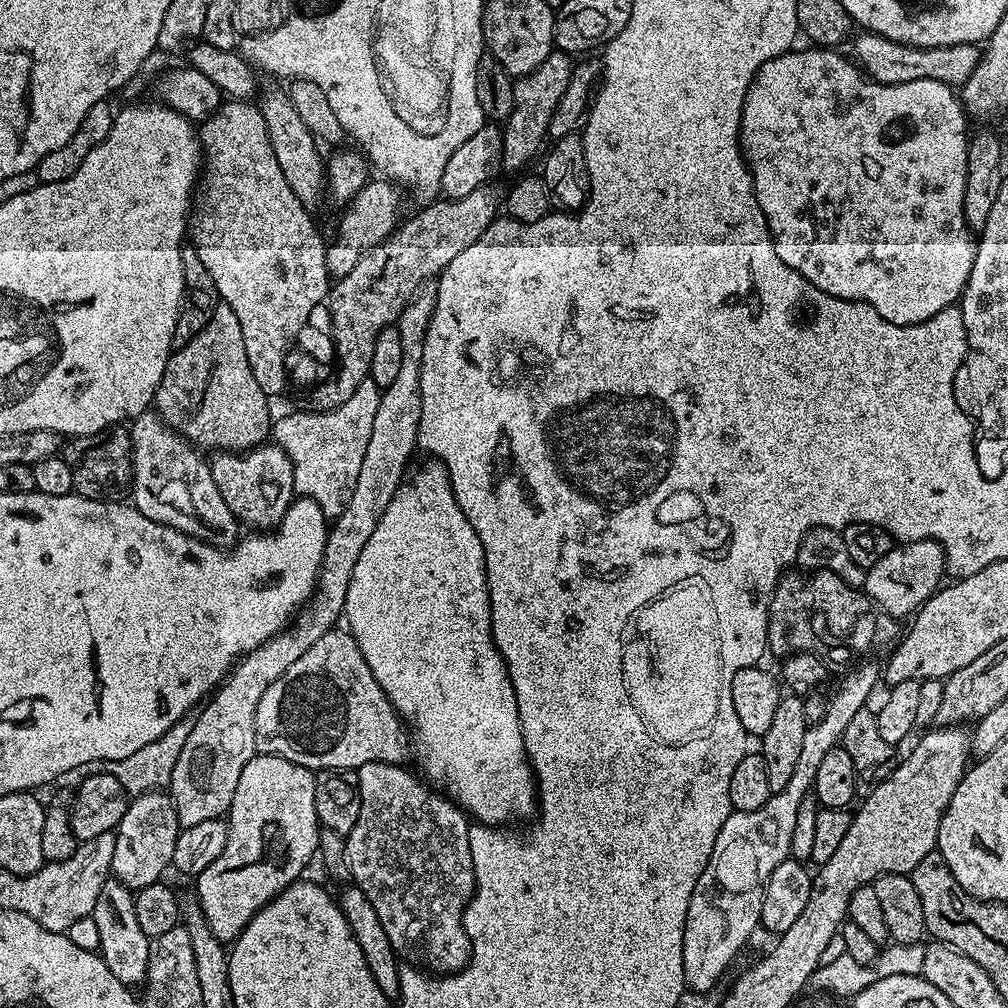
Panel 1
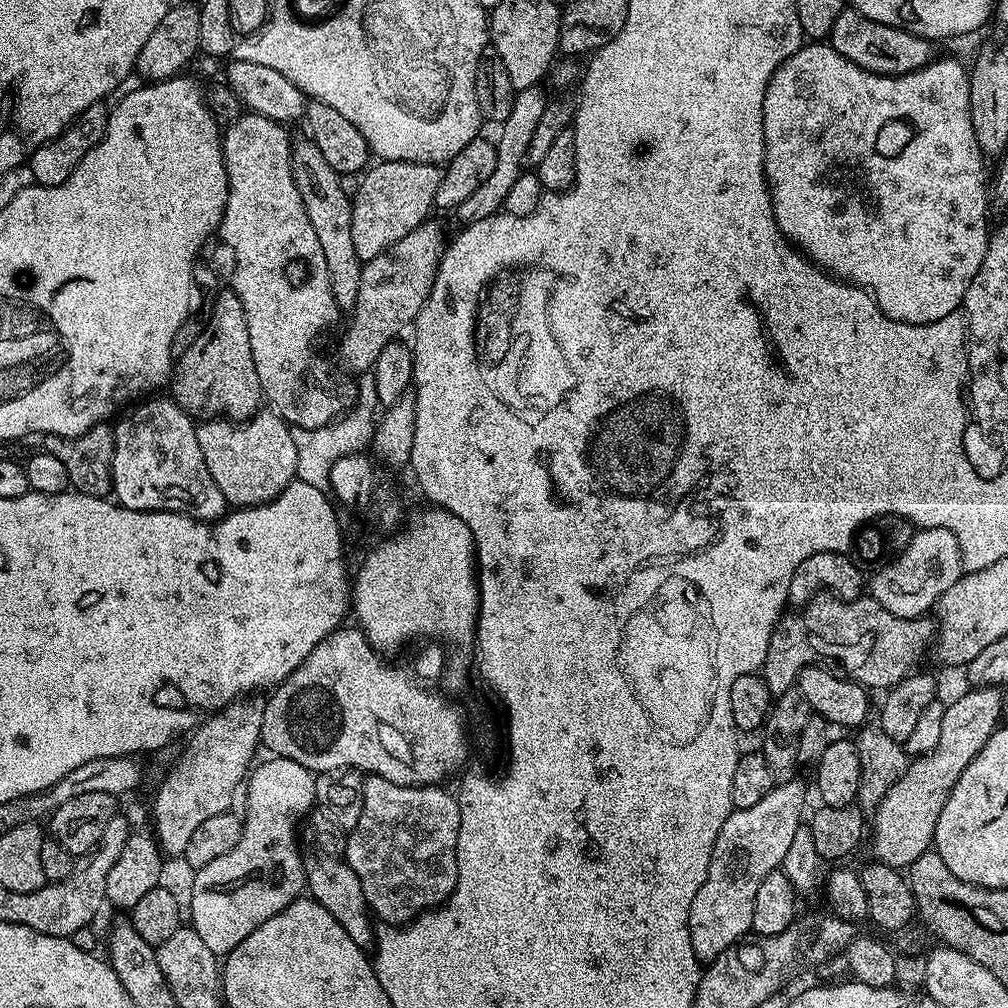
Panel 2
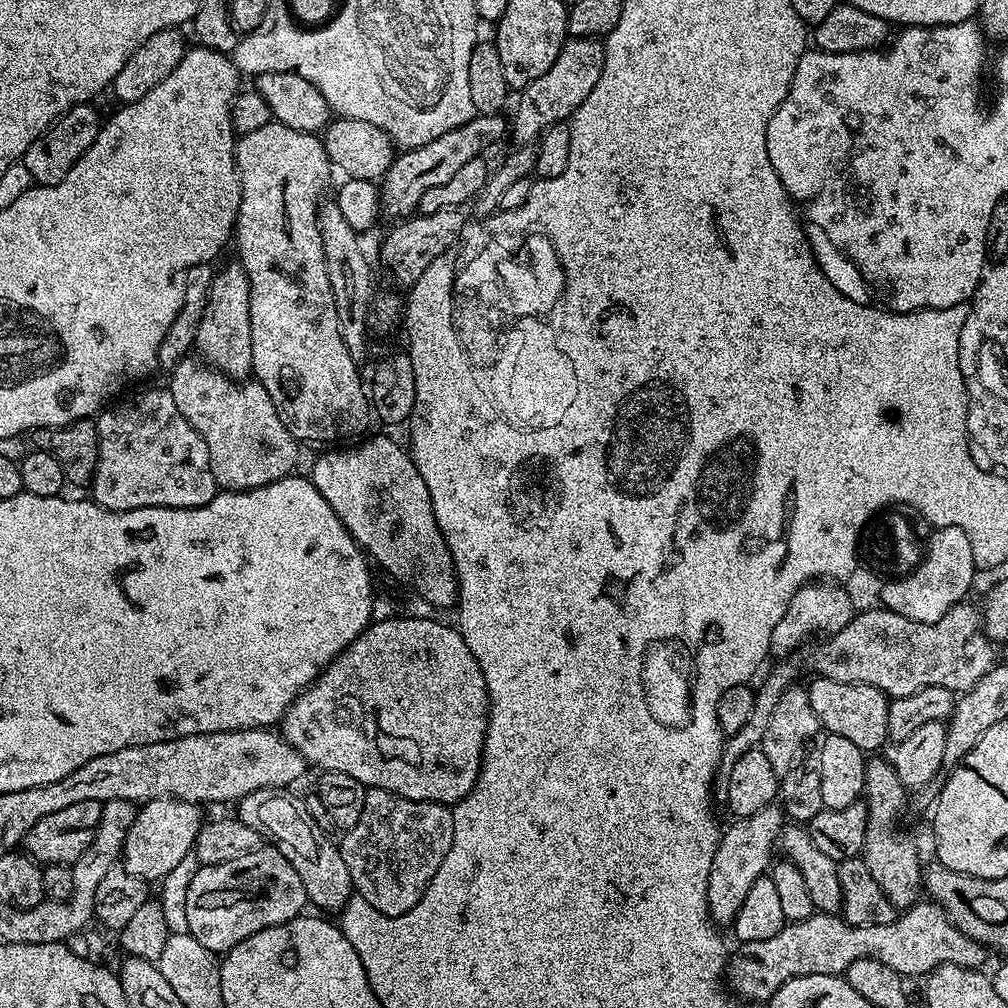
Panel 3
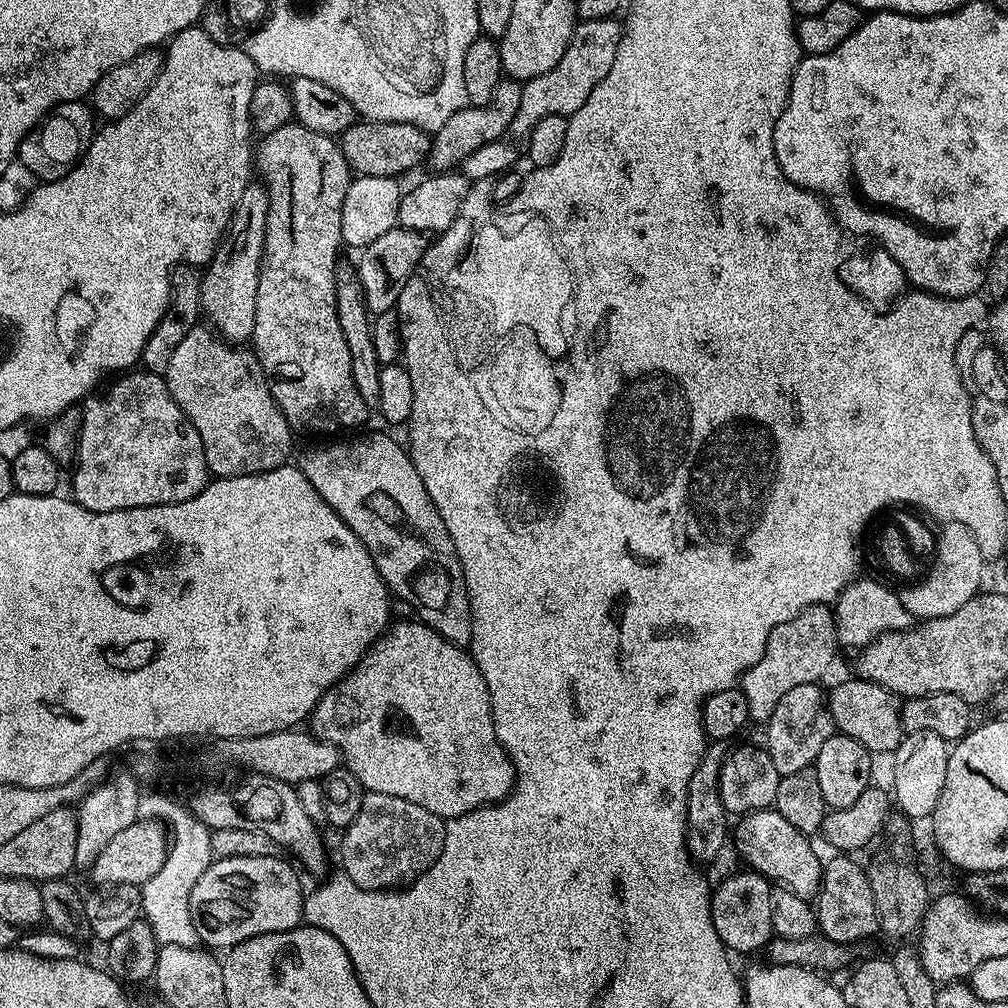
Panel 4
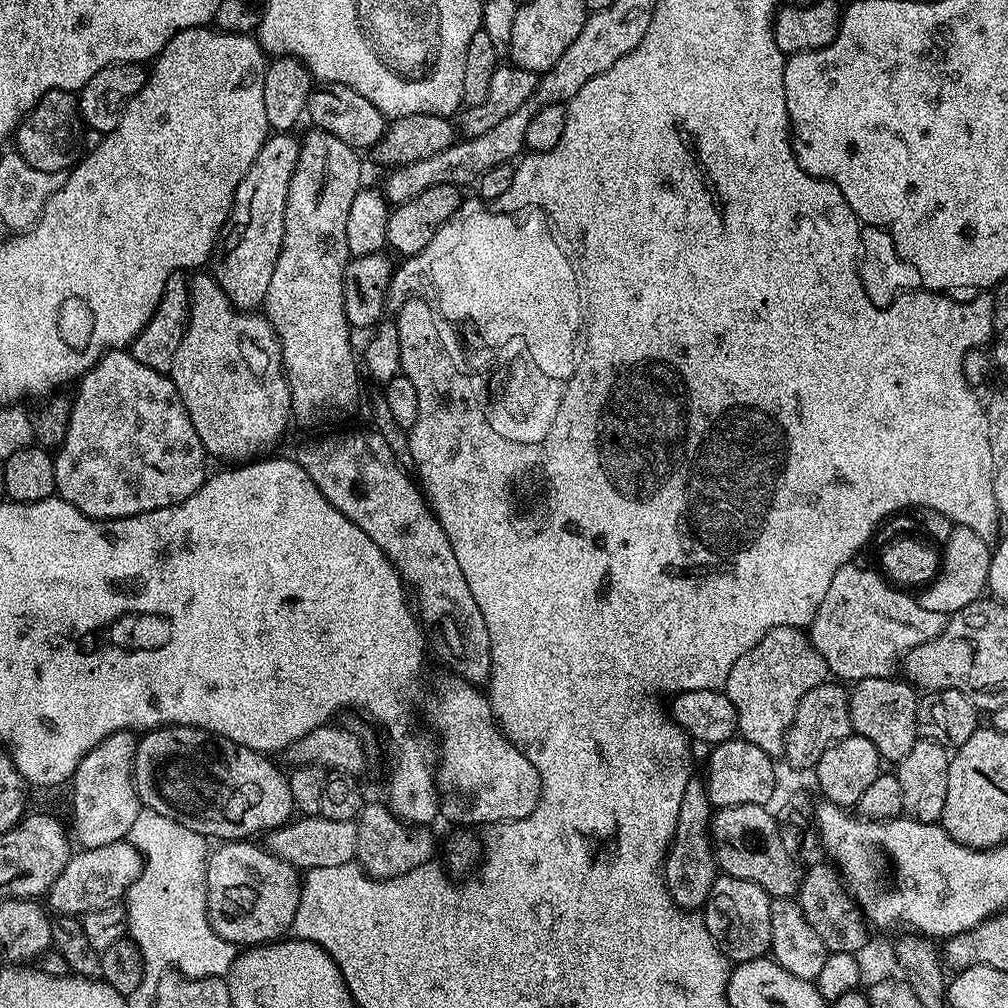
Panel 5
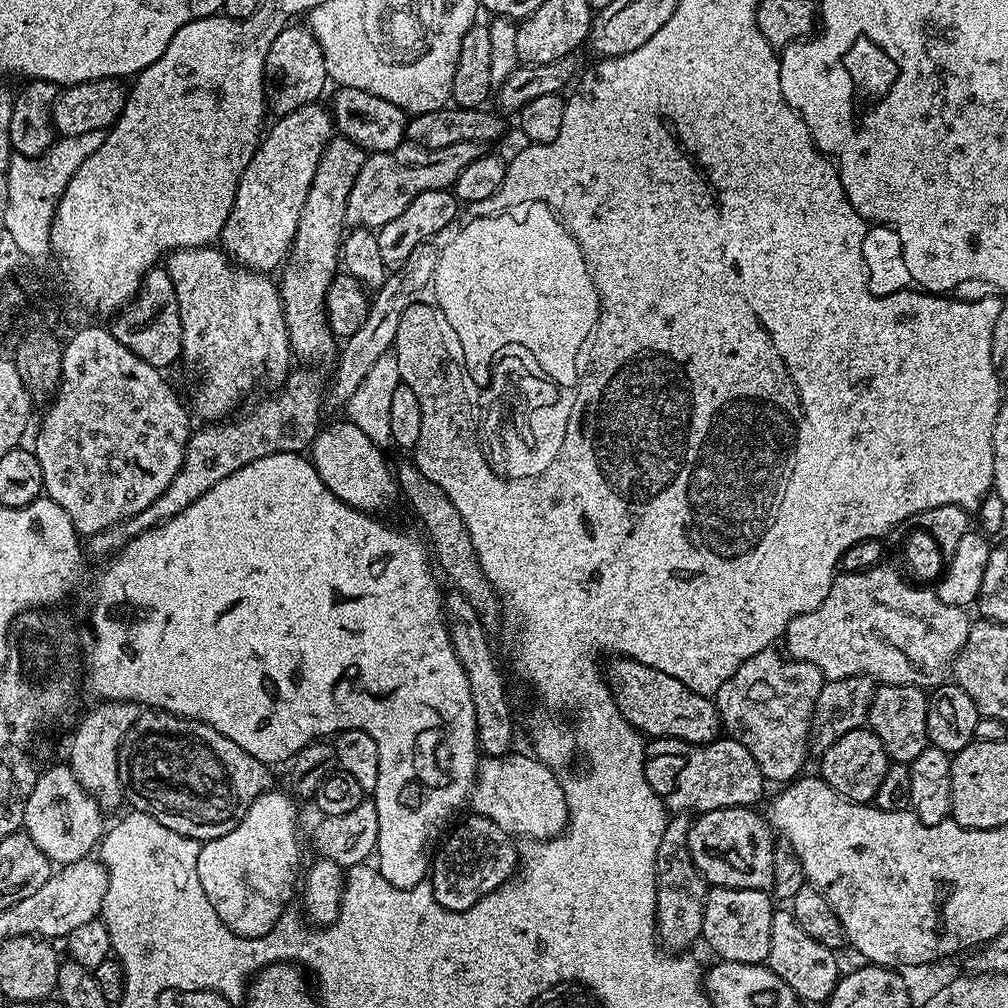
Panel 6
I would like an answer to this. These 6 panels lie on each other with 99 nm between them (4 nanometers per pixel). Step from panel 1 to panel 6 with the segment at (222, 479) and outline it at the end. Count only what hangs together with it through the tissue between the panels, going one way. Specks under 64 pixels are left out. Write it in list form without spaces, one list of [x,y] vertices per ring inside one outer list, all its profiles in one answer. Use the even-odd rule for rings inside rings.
[[[216,246],[179,248],[177,252],[169,252],[166,269],[177,294],[178,314],[181,315],[180,355],[183,363],[188,363],[201,376],[196,384],[196,412],[201,421],[223,421],[245,403],[243,400],[255,388],[275,390],[288,379],[294,353],[288,342],[284,307],[275,279],[241,268],[227,252]]]

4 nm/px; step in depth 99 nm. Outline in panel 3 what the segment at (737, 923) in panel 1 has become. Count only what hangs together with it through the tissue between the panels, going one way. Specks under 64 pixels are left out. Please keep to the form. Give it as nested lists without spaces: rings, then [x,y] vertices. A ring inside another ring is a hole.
[[[769,806],[758,810],[758,814],[736,818],[733,824],[723,829],[720,841],[710,866],[708,883],[708,915],[717,925],[731,925],[738,910],[742,910],[742,901],[746,898],[750,886],[769,871],[773,863],[772,851],[777,851],[786,817],[779,807]]]

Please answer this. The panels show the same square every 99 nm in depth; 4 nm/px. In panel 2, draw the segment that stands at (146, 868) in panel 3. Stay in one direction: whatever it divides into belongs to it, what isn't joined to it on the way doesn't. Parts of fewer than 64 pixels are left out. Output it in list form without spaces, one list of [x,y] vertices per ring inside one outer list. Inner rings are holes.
[[[248,698],[234,700],[209,716],[187,737],[188,745],[177,758],[176,768],[170,769],[168,777],[161,782],[152,800],[150,828],[165,857],[183,857],[190,834],[194,834],[202,822],[214,818],[214,814],[222,814],[233,807],[232,799],[239,788],[241,791],[257,759],[256,748],[261,747],[264,706],[263,703],[251,704],[250,701]]]

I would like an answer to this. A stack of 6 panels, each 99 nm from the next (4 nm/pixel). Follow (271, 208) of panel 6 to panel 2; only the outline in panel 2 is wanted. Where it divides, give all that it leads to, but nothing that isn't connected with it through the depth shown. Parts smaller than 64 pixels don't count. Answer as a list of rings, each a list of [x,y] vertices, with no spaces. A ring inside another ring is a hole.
[[[220,290],[215,293],[214,299],[216,301],[212,304],[212,317],[201,327],[198,338],[194,339],[194,344],[190,346],[188,350],[180,359],[177,359],[174,364],[174,375],[170,380],[170,392],[171,399],[180,405],[189,416],[193,418],[227,418],[237,422],[243,422],[250,419],[250,417],[256,415],[262,408],[262,393],[260,390],[260,383],[258,382],[258,370],[254,366],[254,354],[250,354],[250,330],[246,330],[246,310],[242,310],[242,302],[238,302],[238,294],[231,290]]]

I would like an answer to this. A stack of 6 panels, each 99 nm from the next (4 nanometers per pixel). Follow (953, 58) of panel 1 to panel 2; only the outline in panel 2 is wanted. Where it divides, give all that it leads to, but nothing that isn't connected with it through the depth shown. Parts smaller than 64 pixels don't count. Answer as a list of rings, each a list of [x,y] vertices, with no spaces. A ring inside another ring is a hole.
[[[847,6],[834,21],[830,43],[834,50],[838,50],[838,54],[842,54],[842,58],[850,58],[850,62],[854,62],[862,70],[879,76],[910,74],[922,66],[931,64],[934,59],[933,41],[926,39],[925,36],[915,36],[913,32],[907,32],[898,26],[874,22],[866,18],[866,14]]]

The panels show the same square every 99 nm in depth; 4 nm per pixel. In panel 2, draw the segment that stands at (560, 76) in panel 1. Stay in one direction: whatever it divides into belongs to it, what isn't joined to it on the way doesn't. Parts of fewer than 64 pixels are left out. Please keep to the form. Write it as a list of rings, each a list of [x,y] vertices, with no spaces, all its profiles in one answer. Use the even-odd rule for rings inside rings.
[[[537,86],[521,88],[517,91],[514,98],[514,110],[510,110],[510,118],[506,118],[498,128],[500,140],[495,141],[496,165],[494,166],[494,174],[490,174],[490,178],[486,182],[482,182],[482,186],[478,186],[478,190],[474,190],[474,194],[470,194],[470,198],[466,198],[466,202],[462,202],[454,210],[454,216],[461,220],[459,222],[461,225],[467,226],[482,218],[490,218],[503,209],[506,193],[509,192],[510,186],[514,186],[514,182],[518,182],[522,165],[527,161],[527,147],[530,146],[530,140],[534,135],[534,130],[537,129],[537,123],[540,121],[546,105],[546,97],[544,98],[542,89],[543,87]]]

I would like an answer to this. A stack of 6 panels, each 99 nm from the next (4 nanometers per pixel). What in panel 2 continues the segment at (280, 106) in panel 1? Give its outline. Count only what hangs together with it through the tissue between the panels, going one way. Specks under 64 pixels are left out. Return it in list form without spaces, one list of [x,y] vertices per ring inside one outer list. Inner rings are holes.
[[[310,140],[297,141],[292,147],[291,173],[302,197],[310,226],[321,243],[326,266],[330,274],[331,294],[339,311],[350,312],[357,302],[358,285],[361,282],[363,263],[354,251],[351,241],[350,218],[352,201],[349,191],[344,191],[341,175],[333,170],[322,152]]]

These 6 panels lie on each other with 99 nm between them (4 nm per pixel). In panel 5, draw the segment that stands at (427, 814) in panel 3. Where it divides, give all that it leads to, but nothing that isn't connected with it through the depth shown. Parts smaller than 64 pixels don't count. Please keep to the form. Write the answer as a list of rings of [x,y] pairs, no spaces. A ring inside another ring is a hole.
[[[365,803],[356,820],[358,846],[356,860],[369,876],[377,880],[388,880],[391,876],[401,876],[410,870],[429,863],[432,856],[432,836],[424,826],[405,824],[387,803]]]

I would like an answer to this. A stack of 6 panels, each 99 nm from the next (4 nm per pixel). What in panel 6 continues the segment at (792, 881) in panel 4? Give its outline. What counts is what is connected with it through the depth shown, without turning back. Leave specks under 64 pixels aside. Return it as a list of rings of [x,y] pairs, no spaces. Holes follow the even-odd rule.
[[[755,807],[723,808],[701,812],[692,820],[692,829],[688,835],[688,845],[694,866],[704,875],[713,888],[749,888],[750,890],[768,890],[774,882],[775,852],[778,845],[767,819],[756,813]]]

